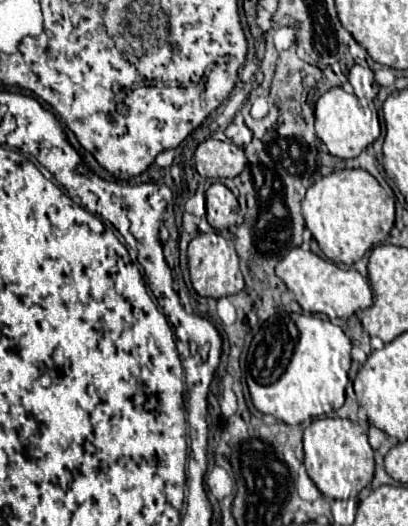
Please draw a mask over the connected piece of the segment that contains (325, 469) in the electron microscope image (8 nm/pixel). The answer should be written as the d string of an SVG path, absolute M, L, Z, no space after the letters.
M339 417L315 419L303 433L303 449L305 449L307 473L325 497L331 499L355 497L373 479L375 471L373 449L367 441L367 429L359 423Z

